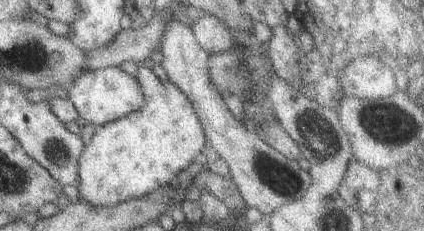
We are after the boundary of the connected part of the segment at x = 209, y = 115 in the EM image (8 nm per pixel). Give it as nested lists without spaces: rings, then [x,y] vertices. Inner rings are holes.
[[[170,17],[160,37],[158,51],[162,55],[159,67],[166,75],[166,79],[176,85],[190,101],[202,125],[206,144],[226,162],[230,180],[234,183],[246,208],[255,208],[262,215],[270,214],[280,205],[300,199],[310,186],[309,174],[300,169],[297,161],[285,159],[272,147],[265,145],[252,129],[247,129],[234,119],[234,115],[230,113],[221,96],[208,81],[208,55],[194,41],[190,26],[184,25],[176,17]]]

